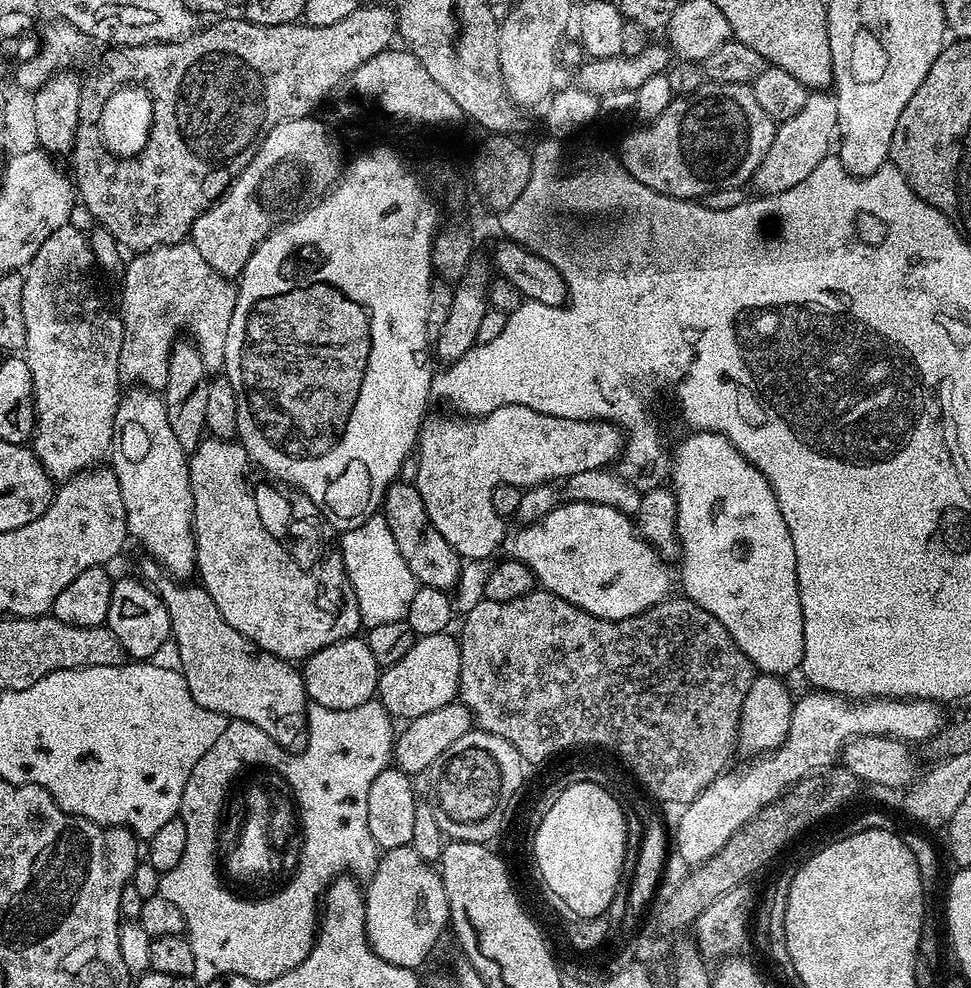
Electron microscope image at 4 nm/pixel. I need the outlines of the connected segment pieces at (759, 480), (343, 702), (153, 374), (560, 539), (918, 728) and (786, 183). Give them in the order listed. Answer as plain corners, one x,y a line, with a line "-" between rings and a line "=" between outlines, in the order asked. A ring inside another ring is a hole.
693,431
689,440
684,440
677,446
676,452
671,457
670,487
676,496
676,538
680,556
684,559
684,569
678,572
678,580
684,583
683,595
693,600
702,610
714,614
722,626
734,638
738,650
750,658
753,669
765,676
787,677
787,672
792,672
804,663
804,619
802,618
802,602
798,594
798,574
796,573
796,559
794,558
794,542
790,538
790,530
786,526
786,518
782,518
782,510
778,506
778,498
770,486
767,478
756,469
749,460
741,454
725,436
717,432
=
360,638
340,640
336,644
326,646
315,652
313,656
309,656
302,664
302,675
307,695
315,703
324,708
333,708
333,710
350,710
362,706
367,700
373,699
378,692
381,671
382,669
377,664
374,654
370,654
370,646
=
190,242
138,252
131,259
122,268
124,289
118,303
120,321
124,324
121,377
125,381
137,380
137,385
148,390
164,389
172,346
184,327
188,327
191,343
200,352
205,368
209,373
219,373
224,366
230,318
234,318
237,285
218,274
=
571,502
561,503
557,508
548,512
538,523
529,524
519,529
521,532
517,534
512,540
512,545
509,546
508,552
513,561
524,564
532,571
535,583
543,586
547,591
552,592
555,596
561,596
562,599
568,600
584,612
588,612
592,616
597,616
603,620
628,620
632,616
637,616
639,612
645,612
646,609
652,608
656,604
661,604
664,600
669,599
672,588
672,580
674,584
674,576
668,573
668,568
659,560
657,549
649,544
643,536
638,534
637,525
634,523
633,517
622,514
618,510
614,510
608,506
594,506
593,504
586,504
578,502
577,504
=
808,690
804,697
797,699
792,706
792,721
788,737
780,744
780,747
771,754
761,755
759,758
748,762
741,772
725,771
717,776
714,782
698,798
694,798
683,809
680,821
674,828
674,848
680,851
684,860
689,860
689,865
695,866
709,860
714,854
730,842
735,832
740,831
745,824
750,823
767,804
773,804
780,799
785,792
800,783
801,780
831,769
841,759
844,746
849,744
857,736
893,736
896,740
913,742
927,742
936,736
946,724
946,720
940,717
940,712
931,700
885,700
873,698
867,702
853,702
851,699
838,696
834,692
821,692
=
824,90
809,91
806,98
806,106
798,110
789,120
781,120
776,125
776,137
770,142
770,150
766,150
766,158
762,158
762,166
752,176
751,187
756,187
761,197
777,196
792,187
798,186
798,182
806,182
818,162
825,160
830,155
834,137
837,135
836,123
836,97

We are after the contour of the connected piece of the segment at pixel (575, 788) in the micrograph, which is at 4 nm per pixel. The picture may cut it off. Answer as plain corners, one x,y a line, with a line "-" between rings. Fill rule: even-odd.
590,782
567,786
546,810
532,837
534,863
543,887
558,895
574,914
584,919
603,916
608,912
607,908
611,906
616,887
620,884
624,851
628,848
628,824
624,821
624,812
608,791
607,787

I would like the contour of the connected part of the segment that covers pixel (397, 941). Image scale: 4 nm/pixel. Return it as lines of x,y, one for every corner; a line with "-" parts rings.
415,847
390,848
379,857
364,898
368,941
387,964
419,969
436,939
449,927
448,899
440,873
415,852

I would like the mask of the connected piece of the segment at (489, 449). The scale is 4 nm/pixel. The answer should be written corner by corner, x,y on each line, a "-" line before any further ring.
520,404
497,408
483,418
473,420
476,420
473,424
454,426
448,420
429,423
418,440
418,463
414,473
414,483
424,500
428,519
450,547
468,562
488,560
504,544
506,520
497,514
492,505
492,491
499,484
531,486
563,482
582,470
607,469
626,448
625,433
615,423
557,418
535,412
532,408
523,408

